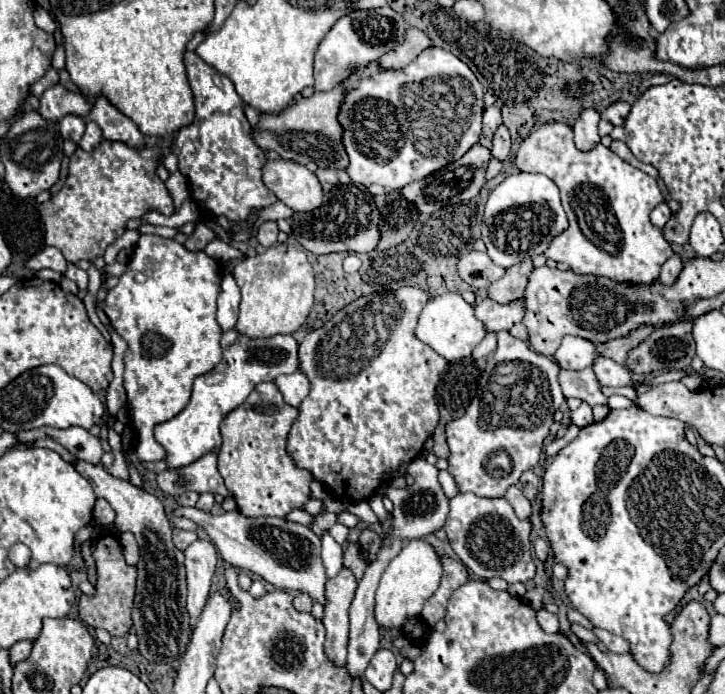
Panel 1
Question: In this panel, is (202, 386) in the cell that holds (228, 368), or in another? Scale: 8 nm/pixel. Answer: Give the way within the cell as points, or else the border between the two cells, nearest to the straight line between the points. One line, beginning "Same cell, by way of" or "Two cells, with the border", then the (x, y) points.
Same cell, by way of (217, 390)

